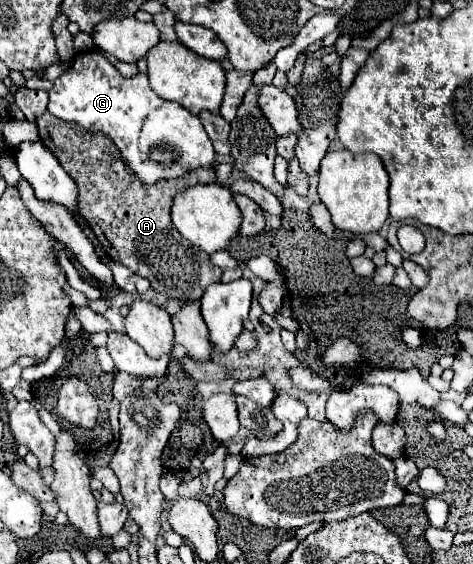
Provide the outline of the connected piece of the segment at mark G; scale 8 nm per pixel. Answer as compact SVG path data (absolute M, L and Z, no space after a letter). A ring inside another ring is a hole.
M83 50L75 54L75 64L53 82L53 88L49 90L49 106L47 110L65 120L65 122L77 122L83 128L91 132L103 132L107 134L117 148L121 150L125 162L133 170L133 174L143 180L143 182L157 182L161 178L177 178L183 176L185 172L197 168L197 166L213 166L215 160L215 150L211 146L211 140L207 138L203 124L199 122L197 116L191 112L183 110L175 102L167 102L159 98L151 86L147 74L135 74L131 78L125 78L119 74L119 70L97 50Z

